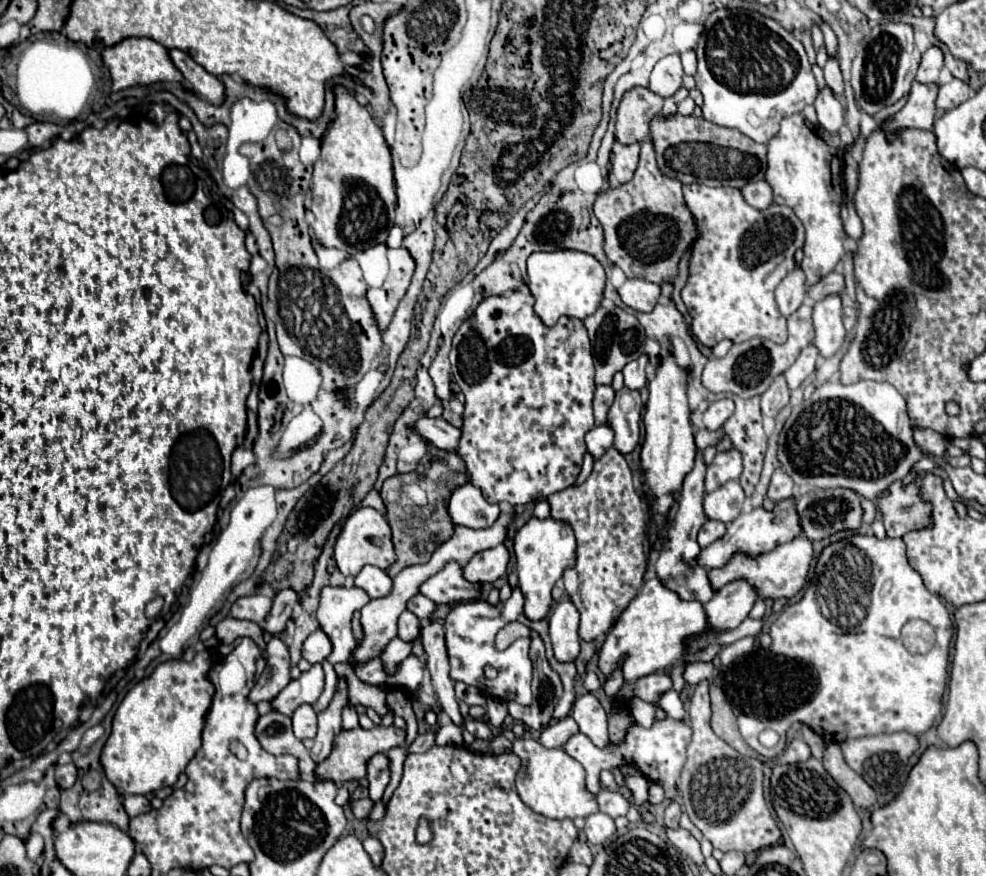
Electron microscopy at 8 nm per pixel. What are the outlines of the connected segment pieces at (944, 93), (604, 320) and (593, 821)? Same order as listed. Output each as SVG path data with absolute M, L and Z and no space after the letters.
M952 79L950 83L940 87L936 107L948 111L948 109L954 109L956 105L964 103L968 97L970 97L970 85L962 79Z
M600 305L594 315L584 319L584 325L592 341L594 363L596 363L596 385L610 385L616 371L622 371L622 367L628 361L634 361L644 353L644 327L638 323L634 315L626 313L620 307L606 309Z
M592 813L586 817L586 827L584 833L588 837L588 843L592 845L602 845L616 833L614 819L610 819L606 813Z

